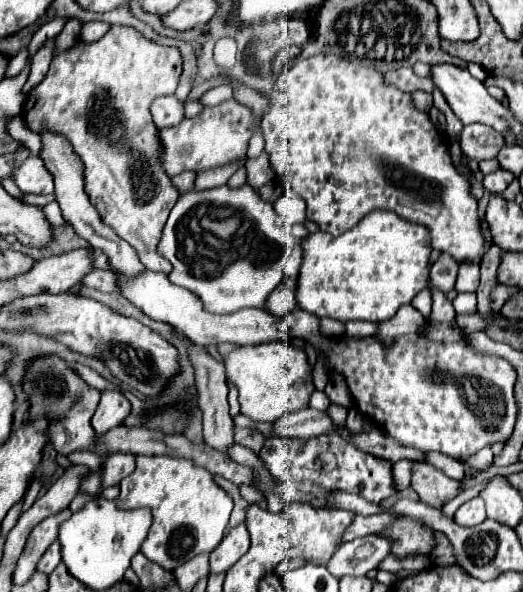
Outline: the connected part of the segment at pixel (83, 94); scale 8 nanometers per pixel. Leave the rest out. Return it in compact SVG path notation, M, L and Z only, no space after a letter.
M111 26L103 38L95 42L77 40L75 46L59 52L53 58L45 78L27 94L21 110L21 118L29 130L37 134L49 130L51 134L63 136L71 144L73 152L85 166L85 192L89 194L91 204L97 208L103 222L137 250L147 270L163 274L171 272L171 262L159 256L155 248L179 192L163 170L165 148L161 146L159 128L155 126L149 108L155 98L175 94L181 72L183 62L177 48L161 46L131 26Z

